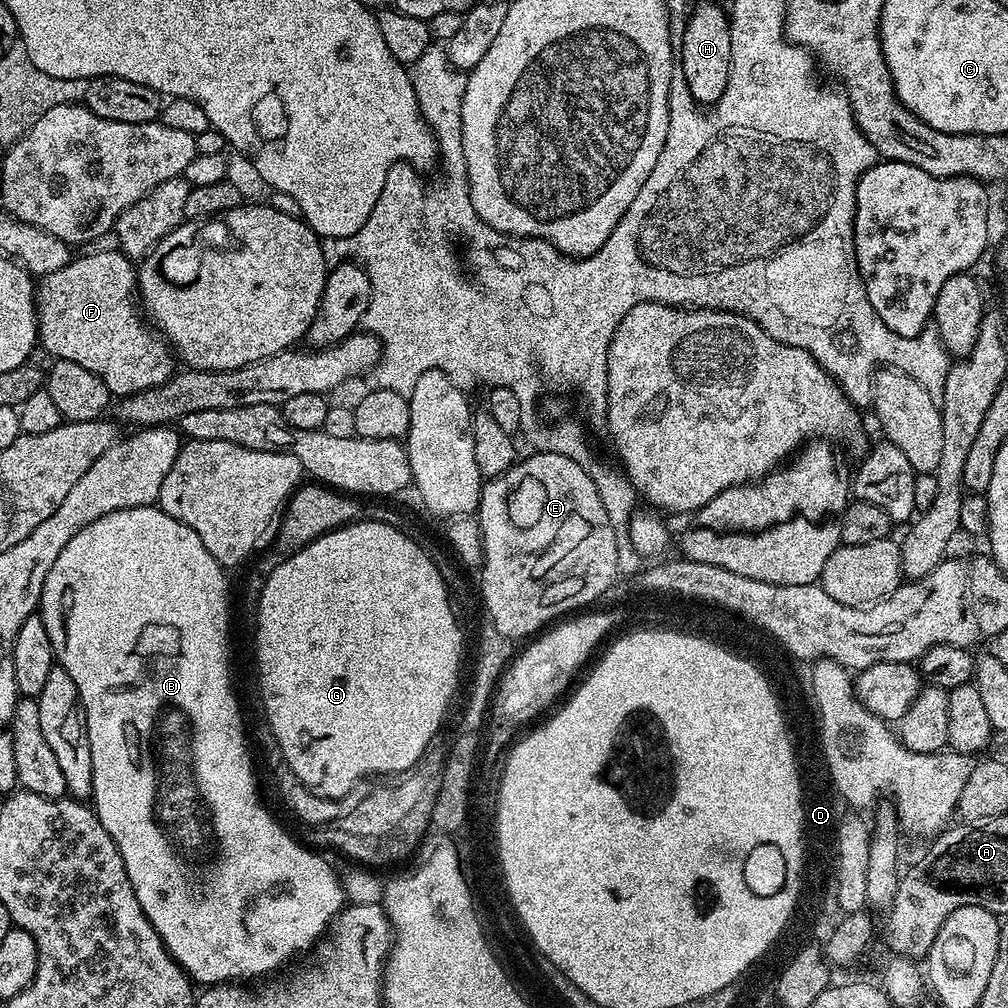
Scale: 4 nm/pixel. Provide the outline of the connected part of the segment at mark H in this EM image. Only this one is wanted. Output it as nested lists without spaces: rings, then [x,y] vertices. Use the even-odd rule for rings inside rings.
[[[699,4],[691,9],[688,24],[684,27],[682,46],[678,49],[678,71],[686,78],[697,105],[711,106],[722,98],[730,78],[732,29],[725,9],[723,12],[716,4]]]

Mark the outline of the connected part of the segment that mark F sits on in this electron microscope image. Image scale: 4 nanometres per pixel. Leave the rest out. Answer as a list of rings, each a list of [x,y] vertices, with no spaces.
[[[119,250],[92,252],[89,256],[77,255],[62,269],[41,275],[35,285],[39,343],[49,356],[66,362],[78,362],[78,366],[90,370],[90,374],[98,374],[109,393],[116,398],[133,396],[158,386],[174,374],[174,356],[169,345],[142,315],[138,303],[137,271],[137,265]]]

